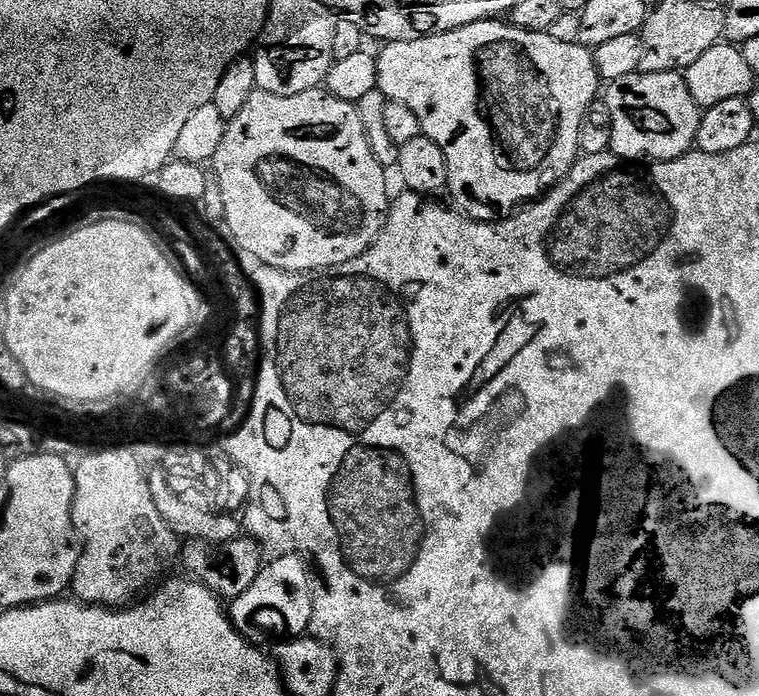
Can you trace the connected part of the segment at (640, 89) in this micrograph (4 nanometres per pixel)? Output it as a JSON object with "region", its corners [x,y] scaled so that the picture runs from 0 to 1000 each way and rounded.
{"region":[[[846,103],[825,106],[825,112],[805,116],[798,126],[801,151],[798,159],[806,172],[805,223],[818,224],[822,230],[864,230],[866,237],[896,233],[906,217],[913,217],[917,194],[922,185],[925,157],[914,147],[909,135],[903,105],[895,103]]]}

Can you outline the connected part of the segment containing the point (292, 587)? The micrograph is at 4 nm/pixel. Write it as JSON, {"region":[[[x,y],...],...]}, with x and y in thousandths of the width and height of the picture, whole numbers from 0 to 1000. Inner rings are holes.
{"region":[[[369,802],[347,818],[343,829],[332,839],[329,848],[324,853],[319,853],[303,868],[303,889],[311,898],[311,905],[323,918],[337,925],[345,925],[350,917],[350,909],[360,908],[361,912],[369,914],[364,917],[395,917],[410,904],[411,878],[414,876],[414,843],[411,845],[411,833],[406,829],[406,822],[401,818],[402,806],[395,802]]]}

